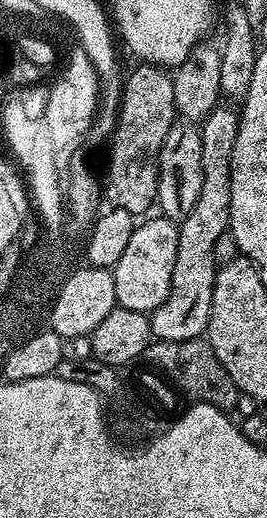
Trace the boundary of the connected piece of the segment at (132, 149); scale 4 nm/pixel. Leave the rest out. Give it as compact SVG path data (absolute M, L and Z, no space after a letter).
M139 63L136 66L122 82L118 121L109 141L111 158L107 161L107 197L116 208L133 215L143 215L148 212L146 209L150 205L152 208L156 204L161 147L165 143L165 135L169 135L169 127L177 120L177 114L172 74L166 68L150 63Z

